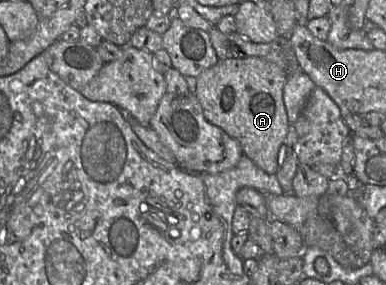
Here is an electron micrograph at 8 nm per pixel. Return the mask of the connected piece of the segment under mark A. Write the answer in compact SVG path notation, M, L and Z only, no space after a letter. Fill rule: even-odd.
M259 57L219 60L196 77L195 97L205 118L240 144L243 155L268 174L275 174L289 121L283 103L287 76L276 64Z

